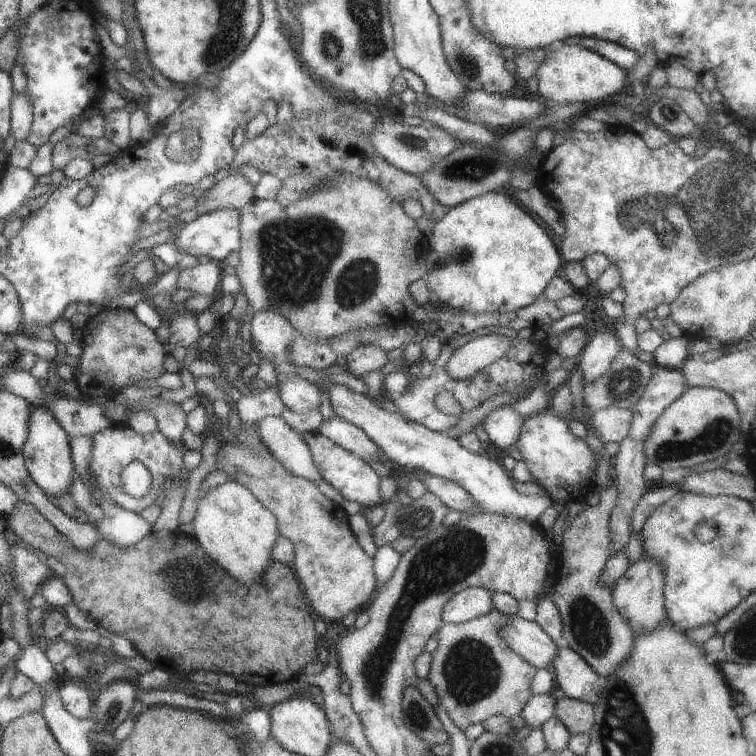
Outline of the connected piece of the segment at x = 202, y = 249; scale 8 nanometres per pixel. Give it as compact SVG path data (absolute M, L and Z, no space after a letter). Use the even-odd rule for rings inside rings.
M218 209L185 223L172 241L178 251L204 255L222 265L228 254L239 250L240 209Z

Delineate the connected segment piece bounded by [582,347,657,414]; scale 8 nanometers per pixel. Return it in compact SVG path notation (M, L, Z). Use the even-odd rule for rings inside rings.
M621 347L616 358L612 360L610 368L600 378L583 386L582 404L584 404L584 408L586 408L589 414L608 406L632 408L640 400L644 387L648 384L656 369L653 363L642 362L633 354L630 354L624 347Z

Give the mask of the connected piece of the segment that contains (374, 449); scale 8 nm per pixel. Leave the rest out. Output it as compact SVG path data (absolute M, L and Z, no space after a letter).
M338 416L322 421L317 432L359 456L362 460L375 462L380 460L382 450L364 434L364 431Z

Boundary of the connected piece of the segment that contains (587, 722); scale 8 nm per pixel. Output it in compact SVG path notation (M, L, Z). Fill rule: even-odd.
M565 697L556 701L556 716L571 735L588 733L595 721L595 708L582 700Z

